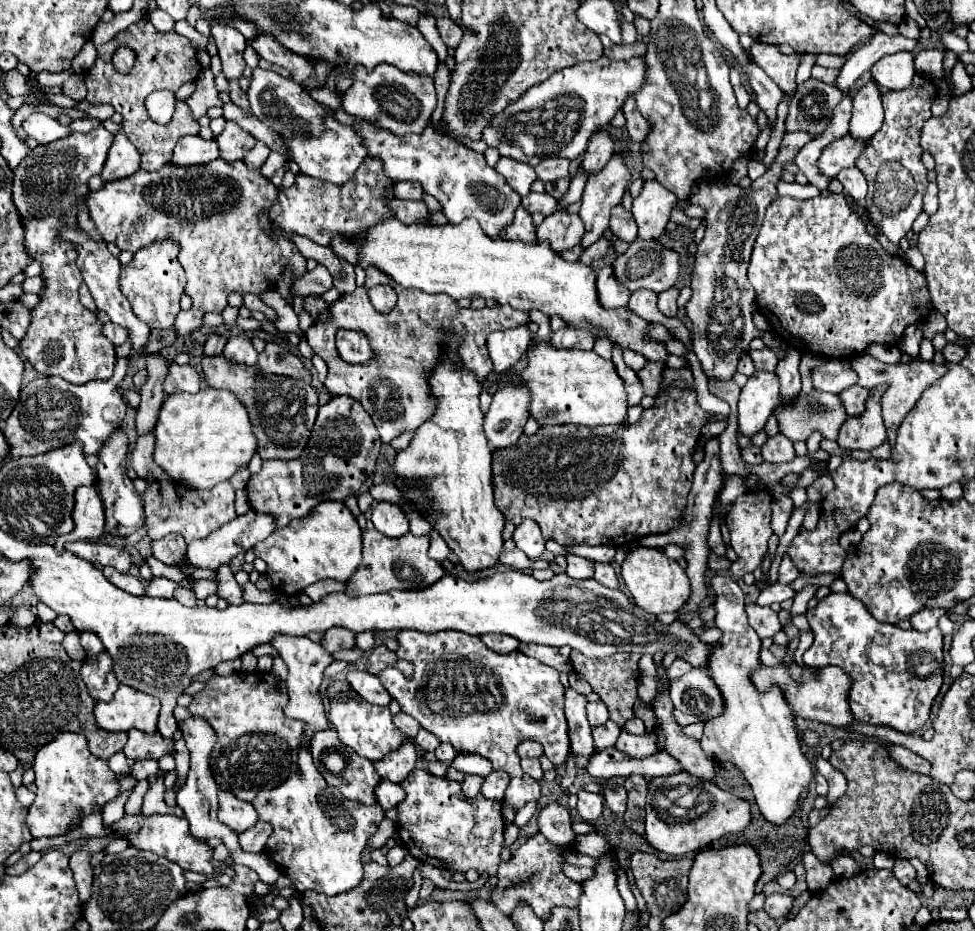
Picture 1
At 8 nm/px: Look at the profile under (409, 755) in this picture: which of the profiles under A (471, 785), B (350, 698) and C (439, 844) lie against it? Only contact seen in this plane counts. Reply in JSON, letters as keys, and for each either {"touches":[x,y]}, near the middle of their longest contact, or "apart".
{"A":"apart","B":{"touches":[390,752]},"C":{"touches":[408,774]}}

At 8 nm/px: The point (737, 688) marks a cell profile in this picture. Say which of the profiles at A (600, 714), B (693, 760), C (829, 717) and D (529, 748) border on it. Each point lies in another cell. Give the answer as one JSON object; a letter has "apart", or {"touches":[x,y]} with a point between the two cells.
{"A":"apart","B":{"touches":[705,751]},"C":{"touches":[769,687]},"D":"apart"}

